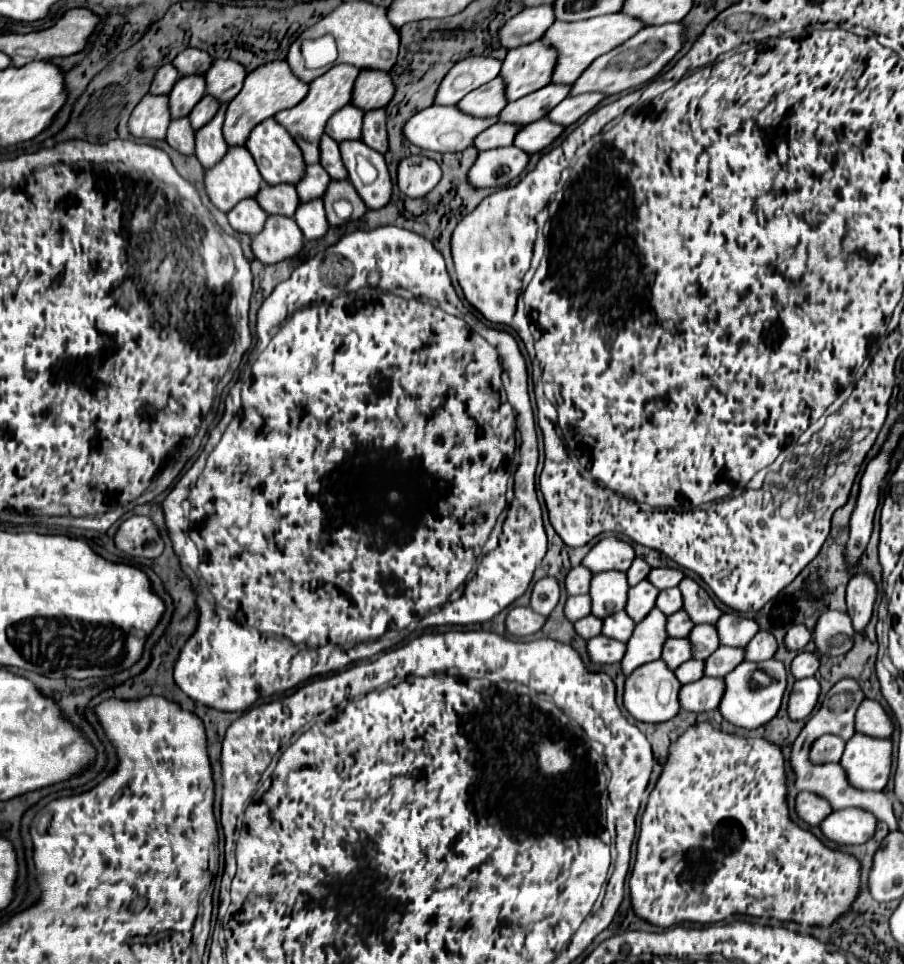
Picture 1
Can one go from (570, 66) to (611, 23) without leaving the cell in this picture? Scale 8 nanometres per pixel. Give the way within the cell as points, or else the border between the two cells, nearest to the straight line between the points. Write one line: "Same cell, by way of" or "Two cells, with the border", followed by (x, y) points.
Same cell, by way of (578, 56)

